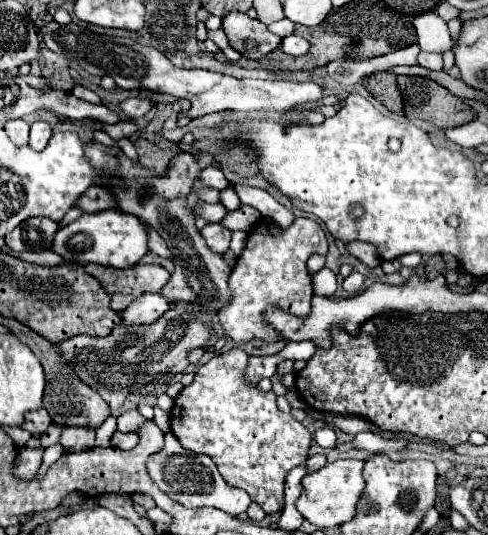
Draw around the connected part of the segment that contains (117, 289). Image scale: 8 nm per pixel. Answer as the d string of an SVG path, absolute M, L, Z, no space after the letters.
M88 264L86 272L100 280L104 288L108 288L112 296L110 308L114 312L122 312L144 292L160 292L164 284L170 280L170 272L162 266L154 264L136 264L132 268L110 268Z

